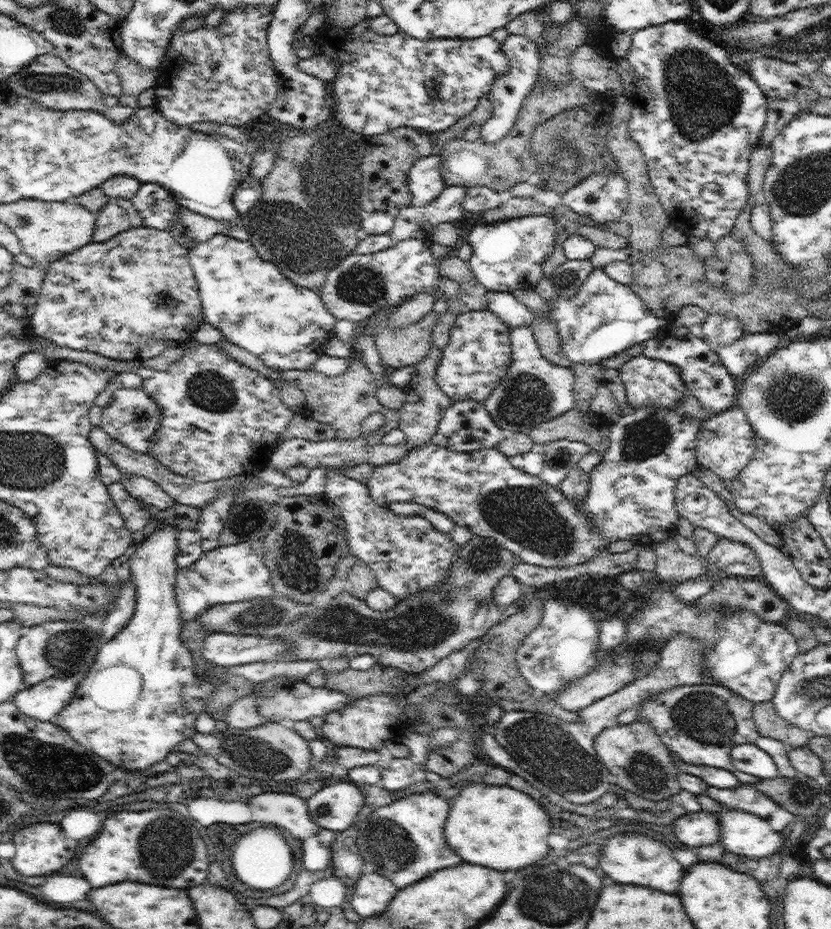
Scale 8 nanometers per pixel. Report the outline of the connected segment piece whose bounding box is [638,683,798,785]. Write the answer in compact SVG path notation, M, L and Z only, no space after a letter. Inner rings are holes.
M692 684L669 688L655 698L649 698L638 708L638 720L651 724L656 734L674 759L691 765L713 766L732 772L744 785L756 784L760 778L738 771L732 764L731 750L734 745L752 743L767 752L776 763L779 776L792 778L797 771L791 765L785 743L761 736L753 722L752 701L742 698L733 690L716 684Z

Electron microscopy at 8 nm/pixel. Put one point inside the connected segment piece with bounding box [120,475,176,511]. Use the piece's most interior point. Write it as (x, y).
(140, 487)

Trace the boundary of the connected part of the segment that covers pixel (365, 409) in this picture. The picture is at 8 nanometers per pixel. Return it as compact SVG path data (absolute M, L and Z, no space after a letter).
M358 354L351 358L348 371L344 375L334 377L334 379L316 373L314 368L306 371L286 370L281 373L286 382L296 382L297 387L305 394L305 413L312 419L333 426L335 428L335 438L352 440L360 437L364 419L375 412L382 413L386 417L386 422L377 432L373 432L371 436L366 436L368 442L379 444L385 433L392 430L392 428L401 427L398 412L395 409L388 409L377 399L378 386L374 384L366 363Z

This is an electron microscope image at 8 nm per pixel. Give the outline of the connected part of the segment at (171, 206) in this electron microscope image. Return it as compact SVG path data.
M155 182L142 183L131 198L145 227L170 231L178 220L178 209L182 207L171 192Z

